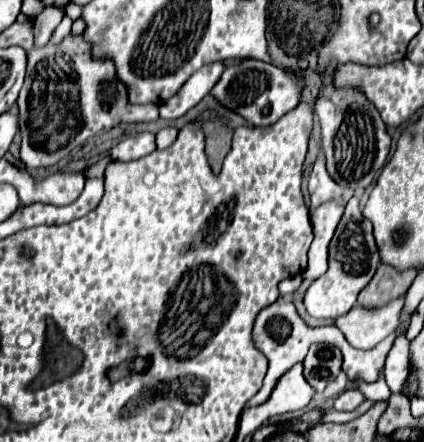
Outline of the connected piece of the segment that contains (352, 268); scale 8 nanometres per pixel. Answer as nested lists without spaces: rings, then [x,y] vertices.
[[[355,199],[345,207],[339,227],[329,245],[329,269],[325,275],[315,279],[305,293],[305,307],[311,317],[337,319],[345,315],[357,301],[359,291],[371,281],[379,265],[379,253],[373,239],[373,225],[361,215]]]

